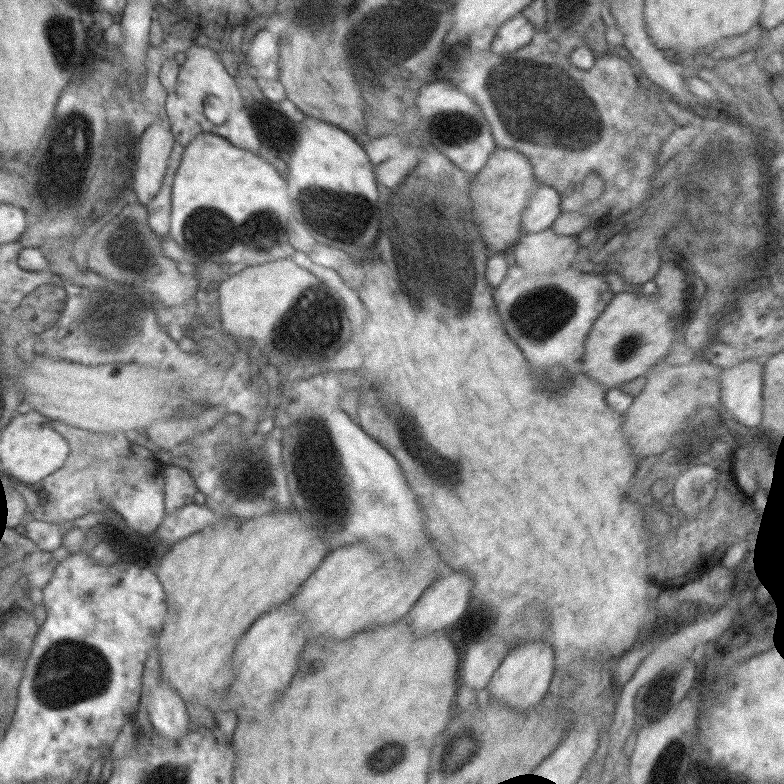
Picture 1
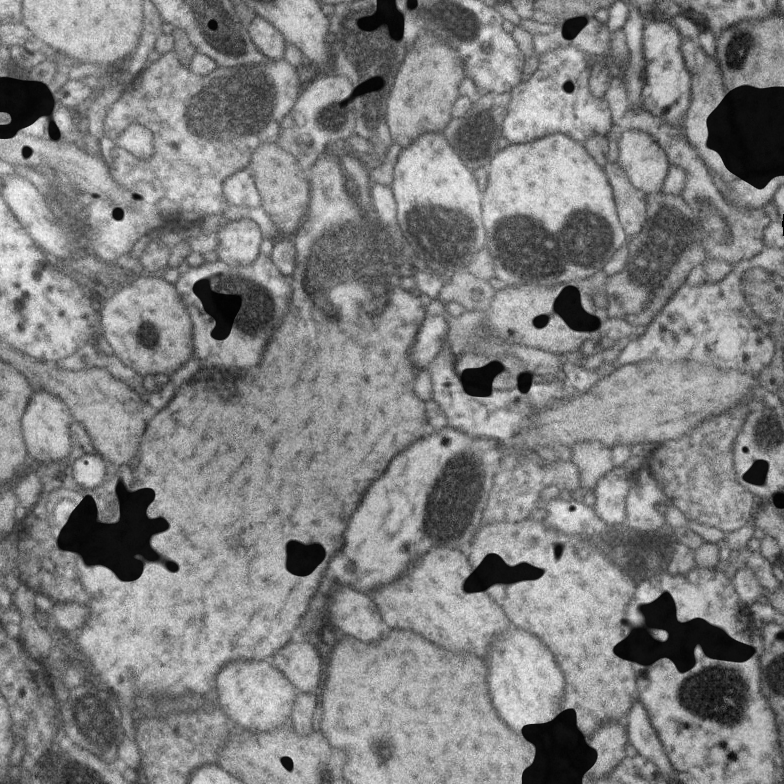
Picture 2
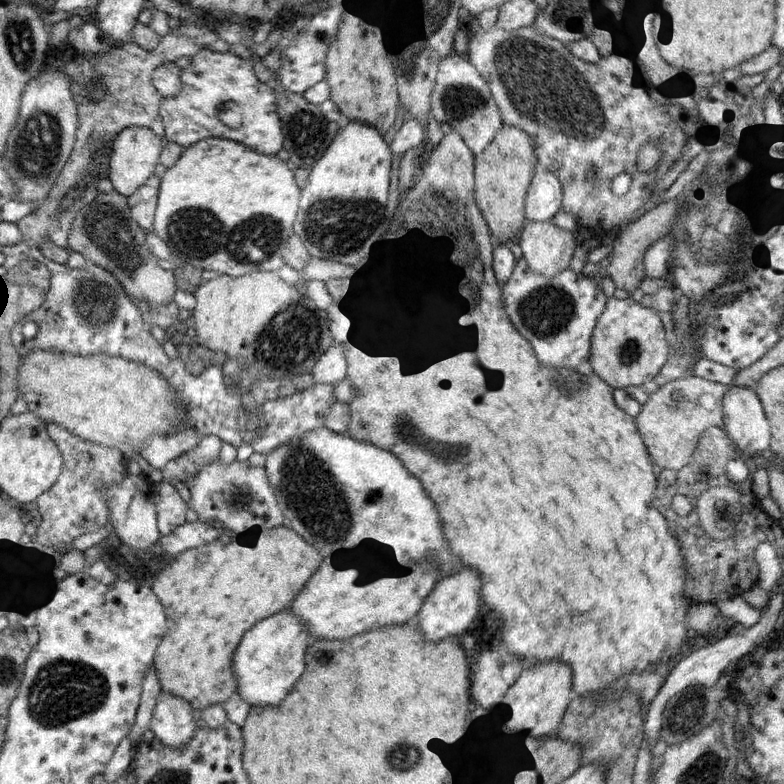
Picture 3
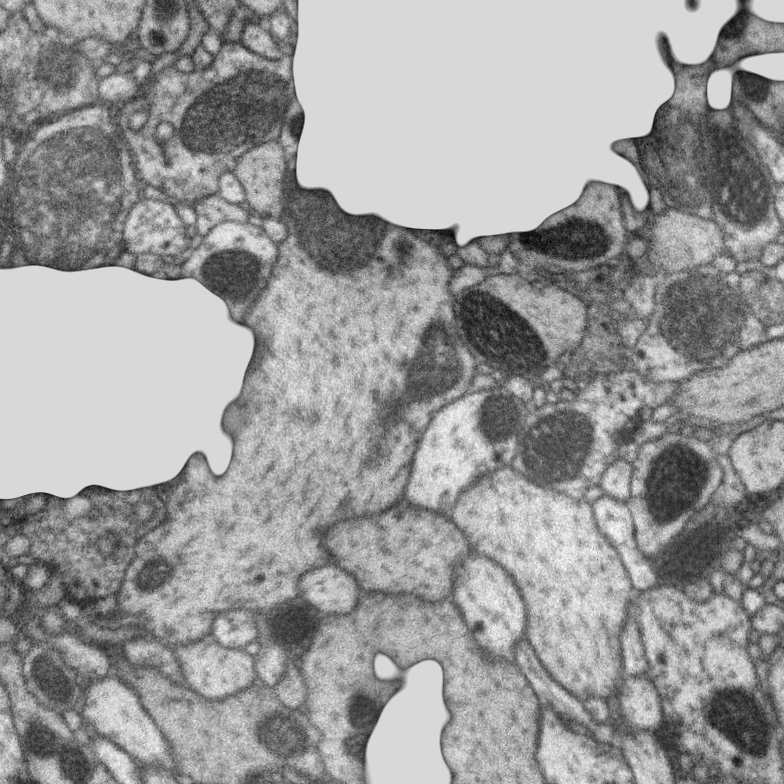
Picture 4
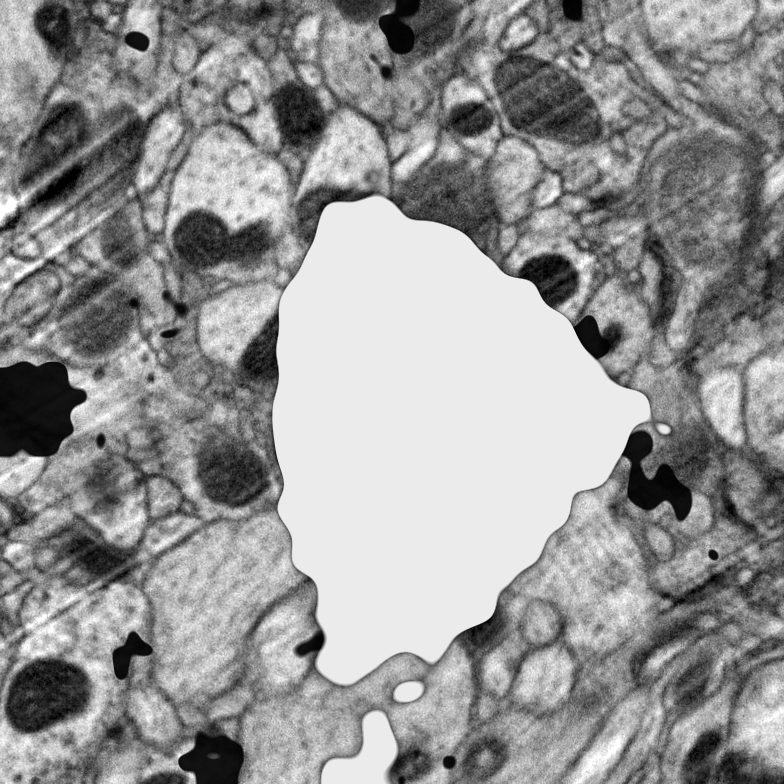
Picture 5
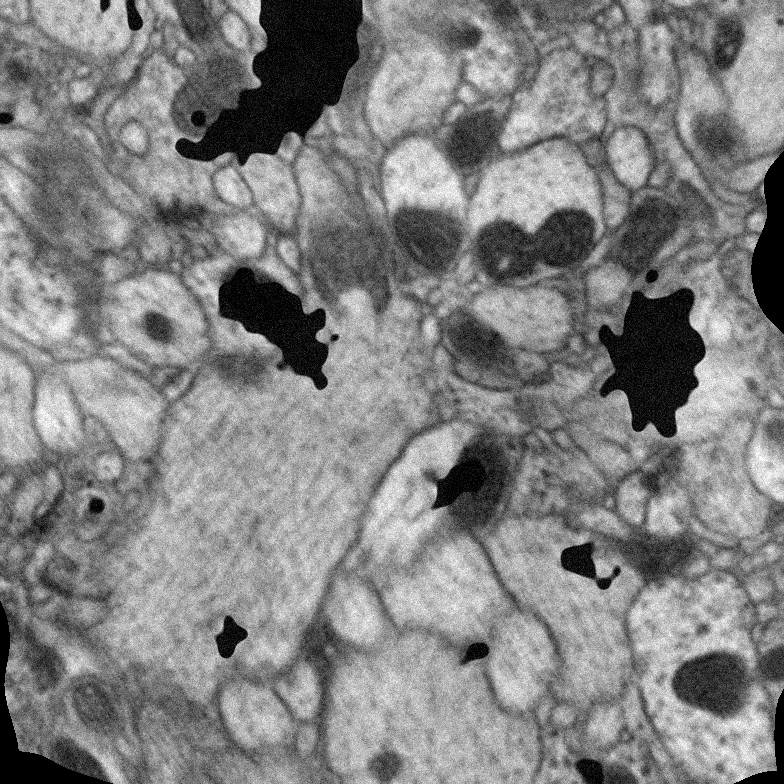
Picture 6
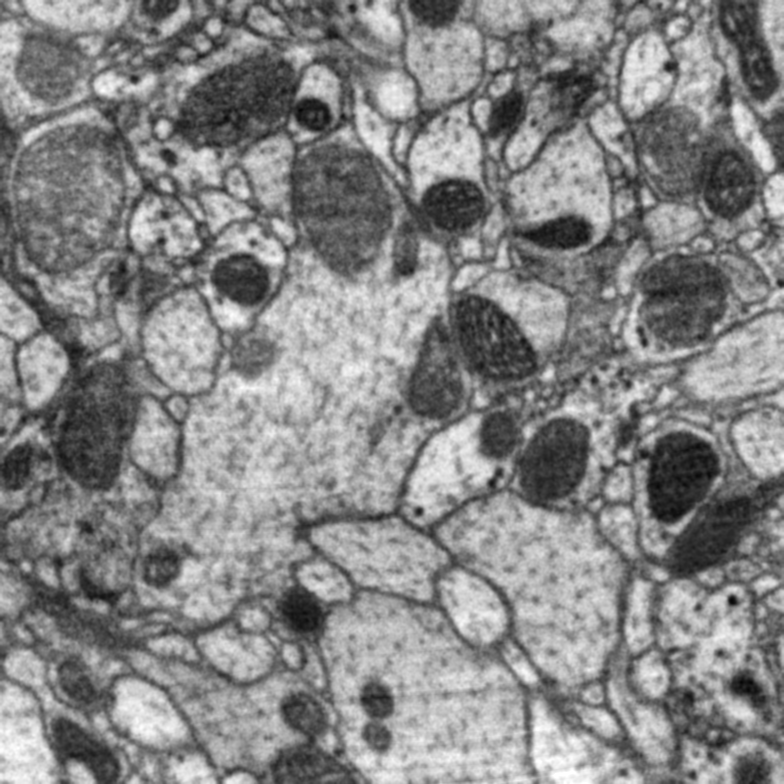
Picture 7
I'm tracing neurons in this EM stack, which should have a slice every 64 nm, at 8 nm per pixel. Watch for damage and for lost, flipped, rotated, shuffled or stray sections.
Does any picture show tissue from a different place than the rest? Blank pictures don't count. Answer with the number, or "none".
none

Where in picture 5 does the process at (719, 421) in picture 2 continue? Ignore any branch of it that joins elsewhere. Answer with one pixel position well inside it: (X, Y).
(50, 512)

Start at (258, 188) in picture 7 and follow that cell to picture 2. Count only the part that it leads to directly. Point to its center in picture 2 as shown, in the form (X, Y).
(281, 180)

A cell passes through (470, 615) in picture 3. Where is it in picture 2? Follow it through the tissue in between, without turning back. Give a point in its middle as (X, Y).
(353, 612)

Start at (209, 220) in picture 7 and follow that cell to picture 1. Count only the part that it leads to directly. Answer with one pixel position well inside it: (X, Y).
(542, 253)

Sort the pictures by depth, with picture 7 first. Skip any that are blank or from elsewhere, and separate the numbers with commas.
7, 4, 5, 1, 3, 6, 2

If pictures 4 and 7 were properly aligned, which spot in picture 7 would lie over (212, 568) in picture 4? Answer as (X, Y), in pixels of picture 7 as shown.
(214, 559)

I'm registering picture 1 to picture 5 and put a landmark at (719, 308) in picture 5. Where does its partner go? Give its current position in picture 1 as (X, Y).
(744, 311)

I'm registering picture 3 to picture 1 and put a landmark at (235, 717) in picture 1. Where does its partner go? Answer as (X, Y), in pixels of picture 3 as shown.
(246, 704)

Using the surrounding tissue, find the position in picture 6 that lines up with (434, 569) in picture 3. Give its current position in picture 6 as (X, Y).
(371, 560)

